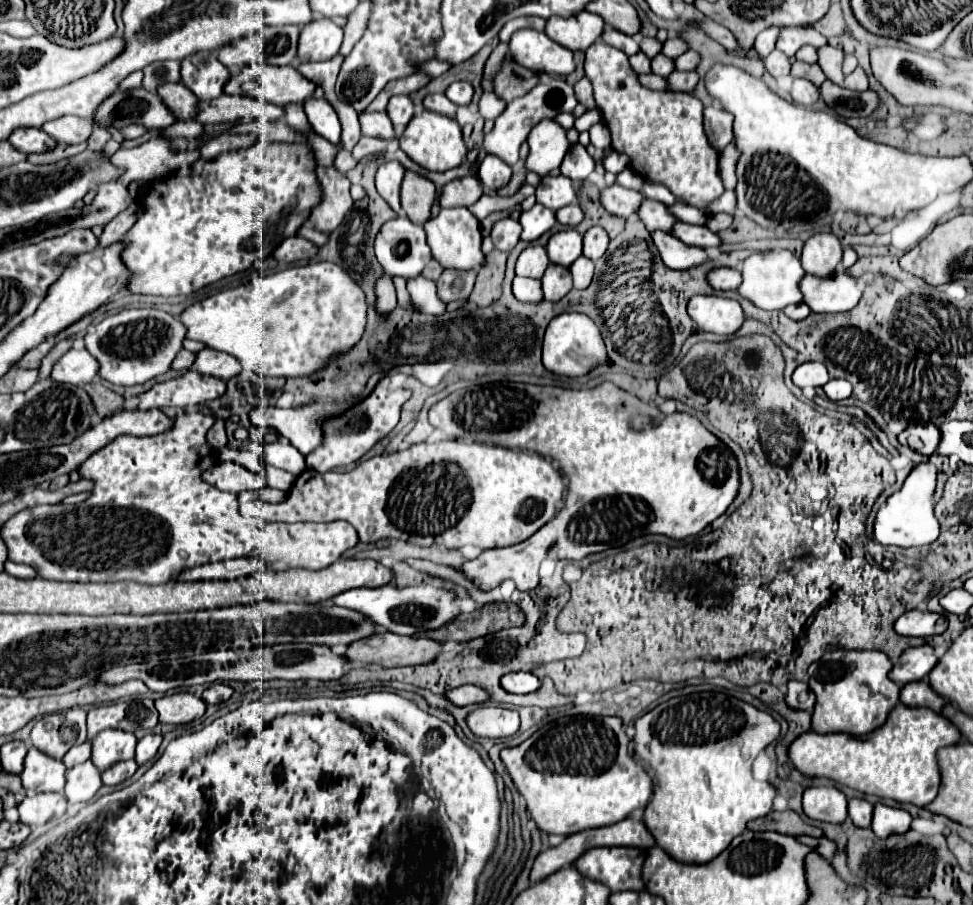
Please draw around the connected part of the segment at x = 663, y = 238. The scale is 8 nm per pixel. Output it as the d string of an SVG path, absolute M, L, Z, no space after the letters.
M651 231L651 239L653 239L655 247L659 249L663 263L671 269L689 269L689 267L695 267L709 259L705 249L689 247L689 245L677 241L671 233Z

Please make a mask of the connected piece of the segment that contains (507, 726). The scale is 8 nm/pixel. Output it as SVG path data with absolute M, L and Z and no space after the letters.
M477 707L467 715L467 727L475 737L511 737L519 731L519 713L503 707Z

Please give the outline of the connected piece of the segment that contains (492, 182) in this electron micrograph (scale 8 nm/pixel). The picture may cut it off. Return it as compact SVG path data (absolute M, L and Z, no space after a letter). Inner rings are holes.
M487 155L479 165L479 179L489 191L497 191L505 187L511 175L513 175L511 167L505 161L501 161L497 155Z

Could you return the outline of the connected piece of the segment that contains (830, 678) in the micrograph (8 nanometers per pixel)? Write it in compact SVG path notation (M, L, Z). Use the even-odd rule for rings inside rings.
M835 649L825 653L817 663L809 667L809 689L815 693L815 709L811 715L813 733L849 733L849 735L865 735L877 727L881 727L889 715L889 711L899 703L901 687L889 679L891 661L881 651L847 651Z

